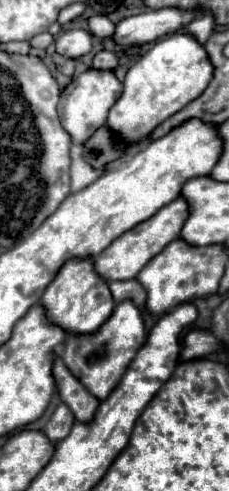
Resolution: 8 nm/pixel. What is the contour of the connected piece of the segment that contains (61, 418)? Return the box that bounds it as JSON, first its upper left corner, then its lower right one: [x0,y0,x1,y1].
[45,403,75,443]

